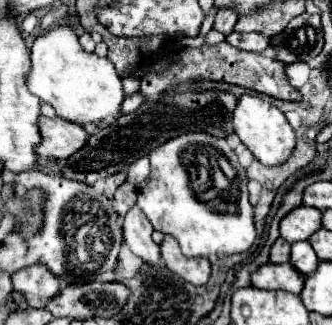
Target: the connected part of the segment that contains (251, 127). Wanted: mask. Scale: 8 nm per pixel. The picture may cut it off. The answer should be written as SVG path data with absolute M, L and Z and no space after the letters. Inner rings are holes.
M244 93L238 97L236 109L232 113L232 125L236 135L242 139L242 143L254 153L254 157L264 165L278 165L284 163L292 149L294 149L294 129L290 127L288 119L280 109L266 103L264 99Z

